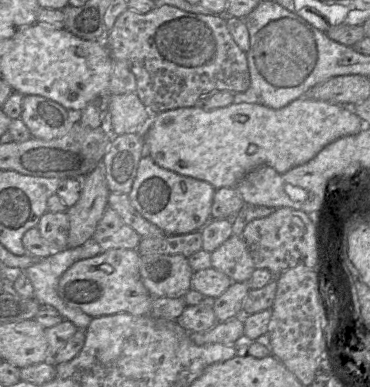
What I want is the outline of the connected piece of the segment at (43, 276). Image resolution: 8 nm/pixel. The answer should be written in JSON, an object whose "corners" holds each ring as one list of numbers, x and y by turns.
{"corners":[[92,238,75,248,37,259,24,272,32,283,34,298,40,304,53,306,64,319,71,321,78,329,86,329,93,319,80,309,66,305,58,295,58,283,63,273,77,261,102,253,99,244]]}

